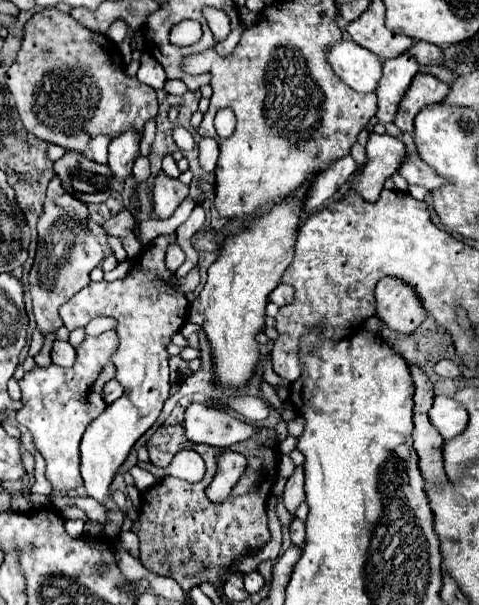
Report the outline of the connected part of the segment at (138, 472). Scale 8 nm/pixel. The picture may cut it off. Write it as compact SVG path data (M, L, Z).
M131 468L129 470L131 472L131 476L135 478L135 484L137 484L137 488L143 492L143 490L147 490L147 488L151 488L153 484L155 484L155 476L149 472L149 470L141 470L141 468Z

